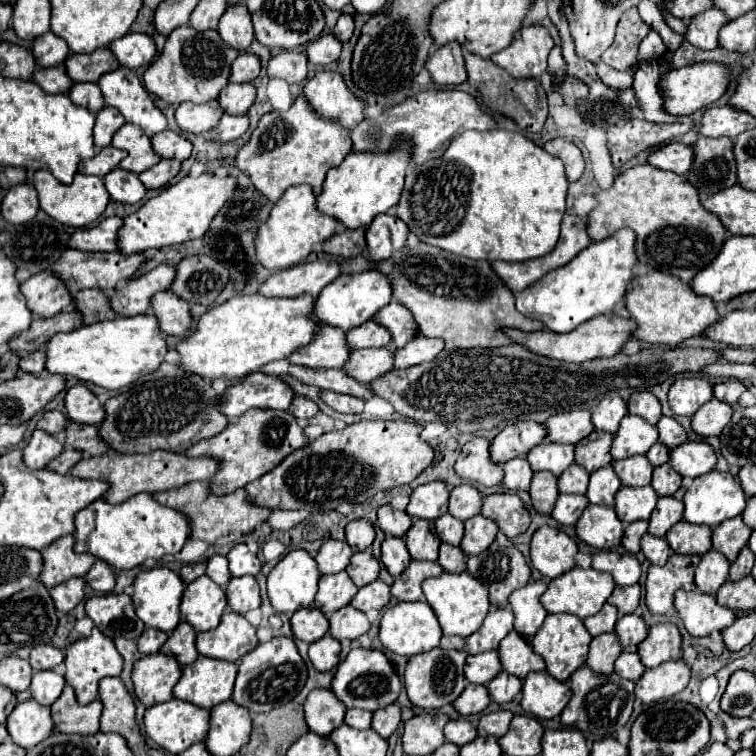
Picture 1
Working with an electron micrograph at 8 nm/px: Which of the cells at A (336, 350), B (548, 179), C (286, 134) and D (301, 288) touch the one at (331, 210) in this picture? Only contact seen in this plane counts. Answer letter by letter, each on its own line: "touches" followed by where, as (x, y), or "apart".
A: apart
B: touches (403, 183)
C: touches (329, 170)
D: apart

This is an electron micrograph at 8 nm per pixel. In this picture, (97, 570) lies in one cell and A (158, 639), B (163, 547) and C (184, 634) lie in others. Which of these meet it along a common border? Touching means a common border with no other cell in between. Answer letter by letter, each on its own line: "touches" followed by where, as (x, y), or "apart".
A: apart
B: touches (107, 565)
C: apart

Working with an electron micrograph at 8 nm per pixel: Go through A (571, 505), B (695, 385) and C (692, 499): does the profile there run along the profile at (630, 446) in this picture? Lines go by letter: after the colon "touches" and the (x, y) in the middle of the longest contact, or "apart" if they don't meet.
A: apart
B: apart
C: apart

